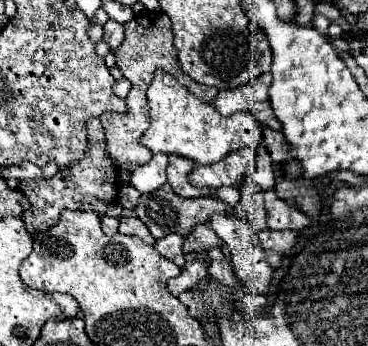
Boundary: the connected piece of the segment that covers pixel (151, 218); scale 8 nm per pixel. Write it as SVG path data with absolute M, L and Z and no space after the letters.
M164 185L162 189L154 191L154 193L146 193L140 197L138 201L138 207L134 209L134 215L144 221L144 225L150 229L150 233L160 239L168 233L178 233L178 235L188 235L196 225L200 223L206 223L210 221L210 217L214 213L232 213L234 209L230 205L226 205L224 201L220 199L214 199L214 197L200 197L200 199L184 199L184 197L178 197L170 185Z

